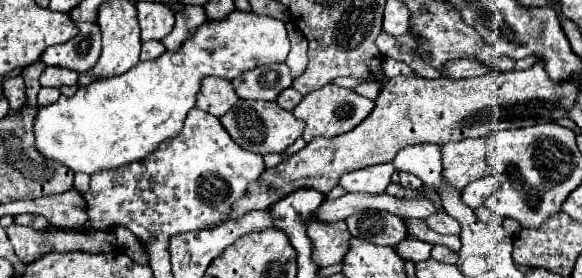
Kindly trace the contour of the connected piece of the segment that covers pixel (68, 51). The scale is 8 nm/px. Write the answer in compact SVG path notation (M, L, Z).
M75 21L79 35L63 45L53 45L43 51L41 61L55 67L67 67L77 73L85 73L95 65L102 51L101 31L97 23Z

